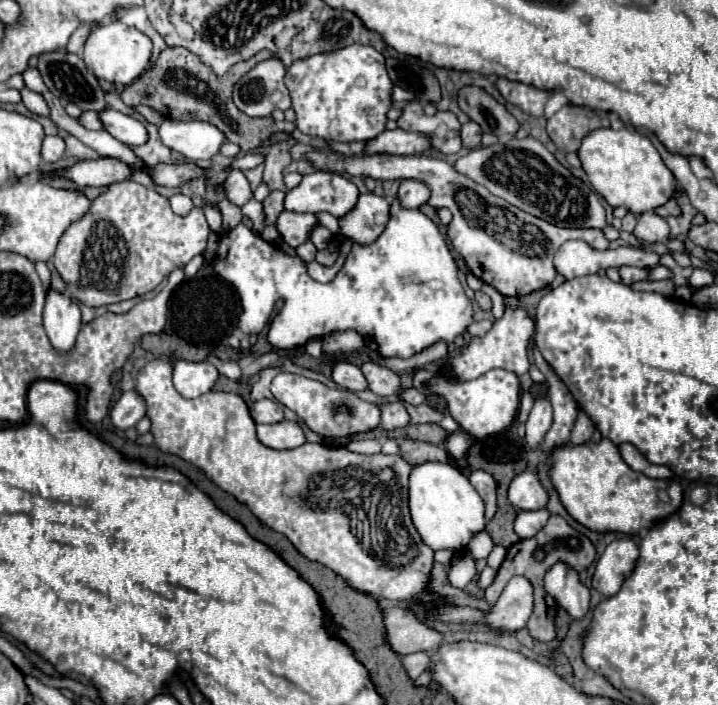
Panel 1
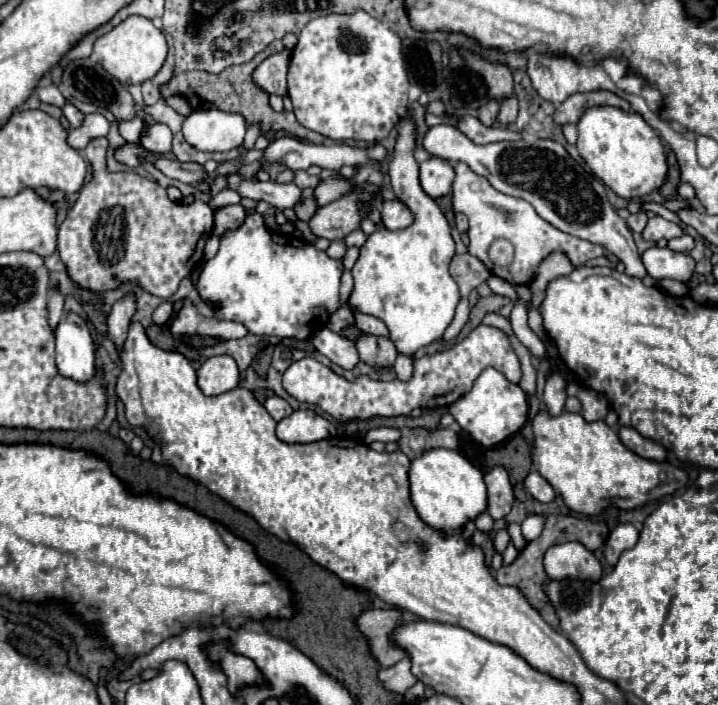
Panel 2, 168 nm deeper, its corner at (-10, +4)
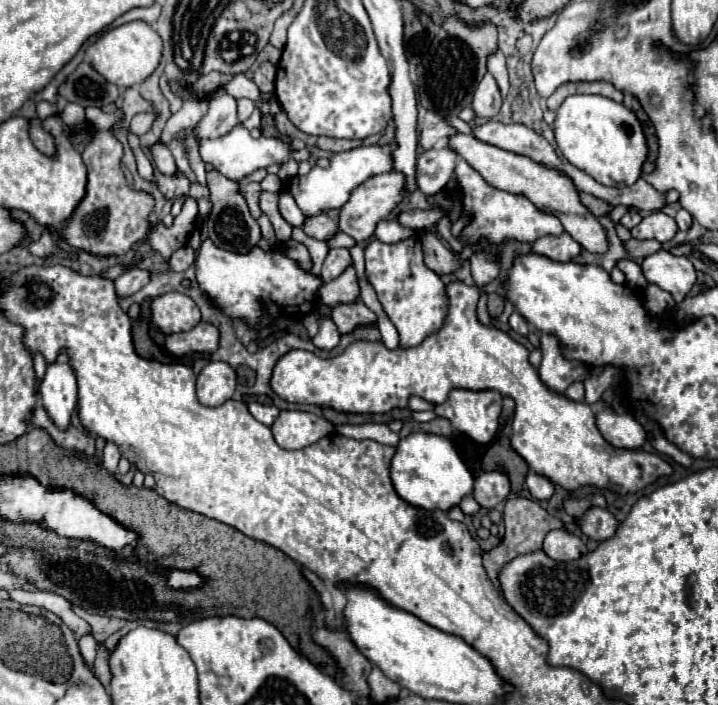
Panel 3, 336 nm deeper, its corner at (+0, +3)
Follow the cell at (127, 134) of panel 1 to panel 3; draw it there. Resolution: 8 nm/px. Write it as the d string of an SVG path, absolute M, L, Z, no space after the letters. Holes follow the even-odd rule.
M155 142L149 150L151 150L151 156L153 156L153 162L155 162L157 170L173 176L177 168L175 168L175 162L173 162L173 156L171 156L169 148L163 142Z

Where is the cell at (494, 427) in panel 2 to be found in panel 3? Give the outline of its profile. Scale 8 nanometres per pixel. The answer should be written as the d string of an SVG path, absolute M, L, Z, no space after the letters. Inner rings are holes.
M451 390L449 398L435 406L435 414L447 418L453 428L467 434L479 444L489 444L501 418L503 396L497 390Z

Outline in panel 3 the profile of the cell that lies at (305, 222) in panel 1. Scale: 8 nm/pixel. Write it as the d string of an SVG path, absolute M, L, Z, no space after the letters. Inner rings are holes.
M397 172L377 174L377 176L367 178L363 184L359 184L351 192L345 206L339 210L339 222L337 222L339 232L349 234L351 238L355 238L355 242L363 242L363 240L371 238L373 230L375 230L375 224L379 220L387 218L395 210L395 206L403 200L403 196L405 196L403 184L405 184L405 178L401 178L401 174L397 174Z

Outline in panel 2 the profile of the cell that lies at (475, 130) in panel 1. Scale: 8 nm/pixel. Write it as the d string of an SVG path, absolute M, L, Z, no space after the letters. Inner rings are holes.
M487 101L487 105L481 105L481 107L479 107L479 119L481 119L487 127L491 127L493 121L497 119L499 107L501 107L499 101Z

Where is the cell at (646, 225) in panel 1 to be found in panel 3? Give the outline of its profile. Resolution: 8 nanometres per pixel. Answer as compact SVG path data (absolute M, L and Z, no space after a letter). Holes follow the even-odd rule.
M653 212L653 214L645 216L645 218L641 220L641 224L631 230L633 238L637 238L637 240L655 238L655 240L659 240L659 242L671 240L671 238L675 236L675 232L677 232L675 220L669 218L669 216L663 214L663 212Z

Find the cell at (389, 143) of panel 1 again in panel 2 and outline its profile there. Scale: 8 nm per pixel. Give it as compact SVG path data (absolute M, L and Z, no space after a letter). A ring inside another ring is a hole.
M437 125L427 131L423 139L423 147L431 155L443 157L451 163L457 161L467 163L477 175L483 175L497 191L529 201L535 207L535 211L557 229L571 233L579 239L585 239L589 243L601 245L605 251L617 255L619 261L625 265L627 275L639 279L647 275L645 265L633 243L631 231L627 223L611 207L603 183L595 175L587 173L565 151L561 143L549 139L537 139L531 143L521 139L521 141L477 145L471 139L467 139L457 127Z

